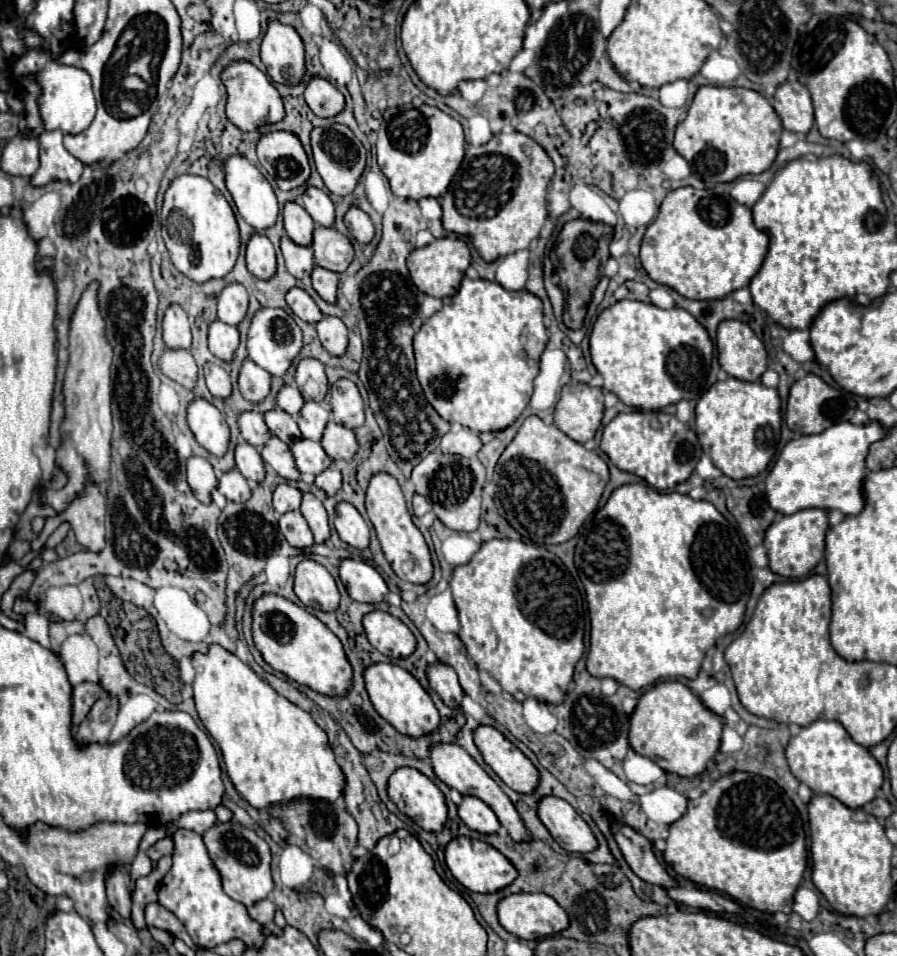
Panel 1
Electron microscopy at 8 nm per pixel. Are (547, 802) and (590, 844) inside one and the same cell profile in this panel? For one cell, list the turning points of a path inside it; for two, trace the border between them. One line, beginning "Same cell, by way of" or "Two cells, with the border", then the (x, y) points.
Same cell, by way of (567, 824)

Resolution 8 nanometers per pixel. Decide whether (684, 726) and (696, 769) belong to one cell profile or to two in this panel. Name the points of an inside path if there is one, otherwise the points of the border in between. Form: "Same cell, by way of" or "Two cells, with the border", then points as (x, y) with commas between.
Same cell, by way of (684, 744), (694, 767)

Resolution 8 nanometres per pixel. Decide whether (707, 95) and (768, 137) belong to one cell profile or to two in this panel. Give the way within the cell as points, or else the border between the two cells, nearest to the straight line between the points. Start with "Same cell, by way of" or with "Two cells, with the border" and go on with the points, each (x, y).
Same cell, by way of (714, 104), (717, 111), (730, 114)

